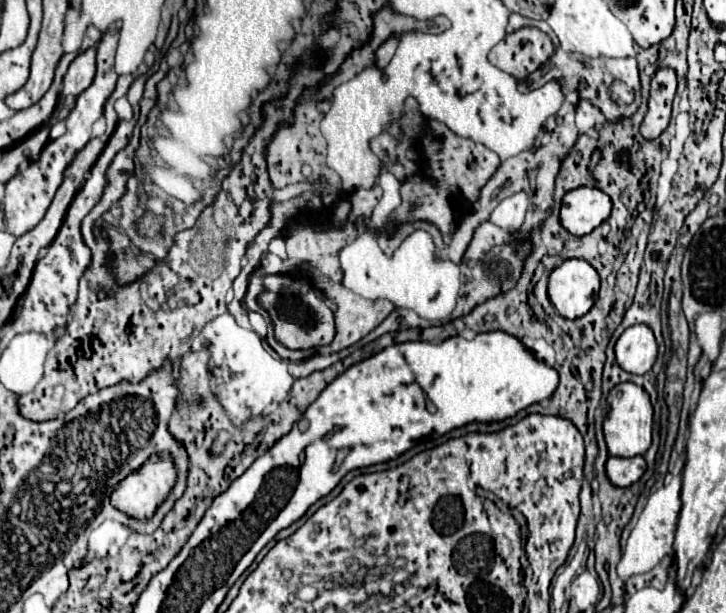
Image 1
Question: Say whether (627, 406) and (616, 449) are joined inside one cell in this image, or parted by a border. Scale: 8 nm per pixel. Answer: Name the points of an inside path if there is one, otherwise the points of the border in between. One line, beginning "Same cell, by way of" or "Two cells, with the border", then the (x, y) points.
Same cell, by way of (621, 426)

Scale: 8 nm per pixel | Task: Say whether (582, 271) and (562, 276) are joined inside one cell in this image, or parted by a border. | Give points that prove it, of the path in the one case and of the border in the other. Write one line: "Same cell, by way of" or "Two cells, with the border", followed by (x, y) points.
Same cell, by way of (572, 270)

